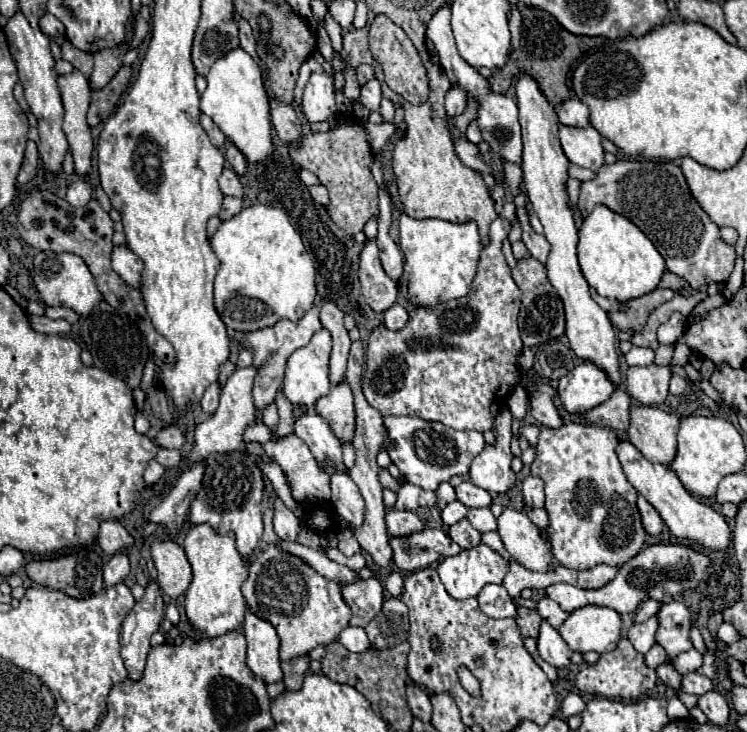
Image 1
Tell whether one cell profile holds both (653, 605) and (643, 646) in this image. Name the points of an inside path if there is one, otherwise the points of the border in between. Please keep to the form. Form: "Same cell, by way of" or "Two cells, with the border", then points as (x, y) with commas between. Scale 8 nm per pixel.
Two cells, with the border (631, 622), (642, 623), (648, 620), (648, 618), (651, 618), (652, 616), (656, 615)

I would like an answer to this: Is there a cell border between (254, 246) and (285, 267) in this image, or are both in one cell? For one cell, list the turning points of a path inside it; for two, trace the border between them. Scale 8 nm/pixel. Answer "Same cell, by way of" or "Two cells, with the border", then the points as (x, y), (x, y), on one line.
Same cell, by way of (285, 266)

